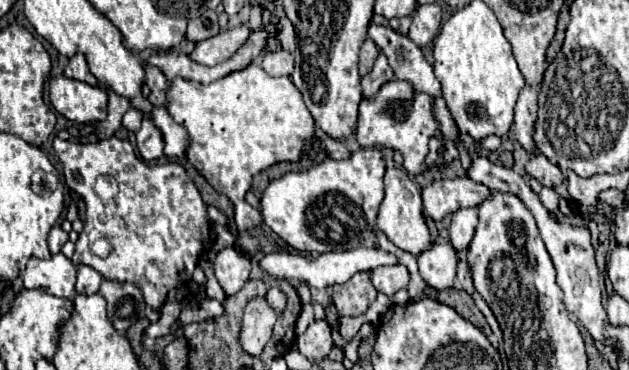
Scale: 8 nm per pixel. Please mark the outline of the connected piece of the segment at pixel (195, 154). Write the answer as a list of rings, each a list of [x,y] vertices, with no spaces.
[[[252,62],[244,70],[230,72],[224,78],[214,80],[206,86],[184,78],[174,78],[172,84],[166,88],[166,98],[168,114],[176,124],[184,126],[190,136],[190,144],[186,148],[188,162],[206,178],[208,184],[212,184],[216,192],[230,198],[234,206],[234,222],[240,232],[258,228],[262,224],[262,216],[258,210],[252,210],[252,206],[244,198],[250,190],[252,176],[276,162],[296,162],[302,154],[304,142],[314,134],[314,120],[292,80],[288,76],[274,78],[266,74],[260,64]]]

